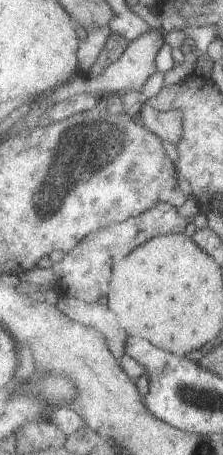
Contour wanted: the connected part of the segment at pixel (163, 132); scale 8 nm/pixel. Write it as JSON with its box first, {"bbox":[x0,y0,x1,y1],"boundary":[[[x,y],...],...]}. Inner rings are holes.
{"bbox":[138,101,184,143],"boundary":[[[146,101],[138,114],[138,119],[165,142],[179,143],[184,136],[184,113],[181,110],[162,112]]]}

